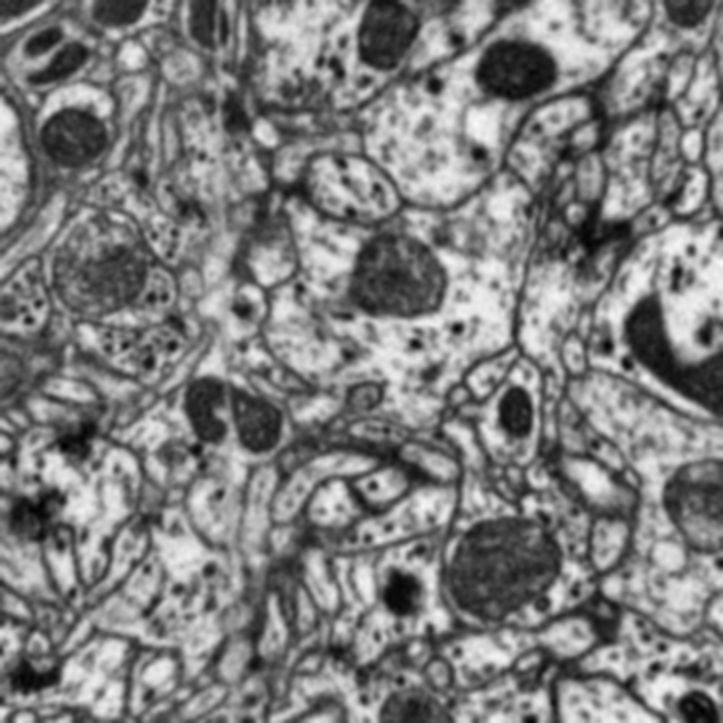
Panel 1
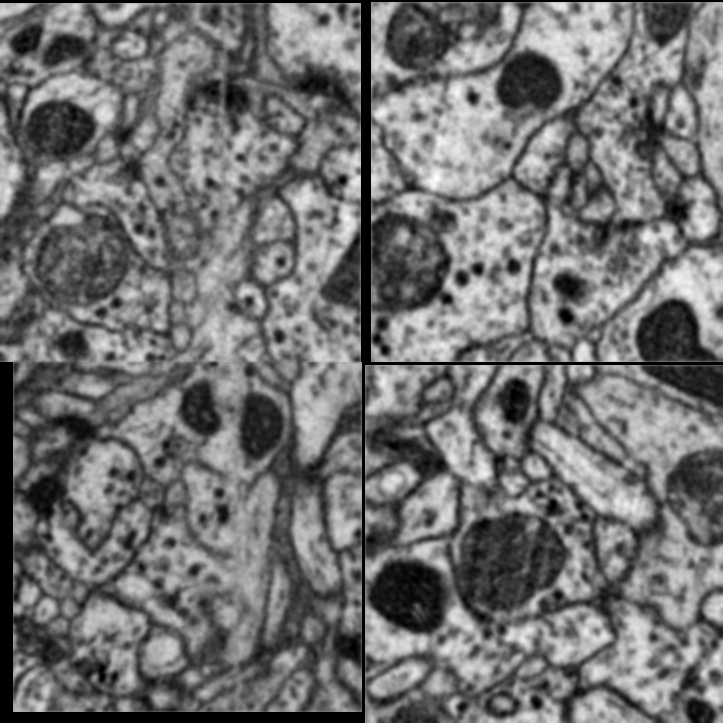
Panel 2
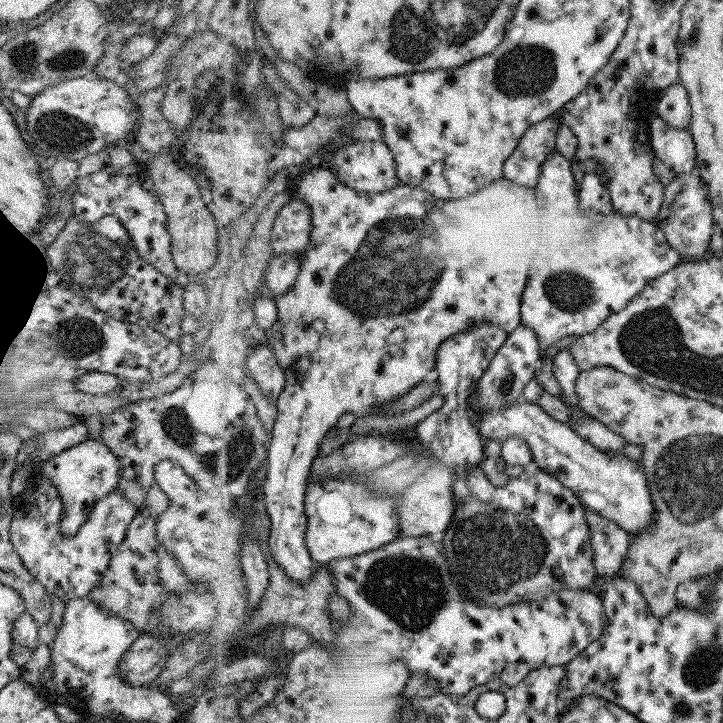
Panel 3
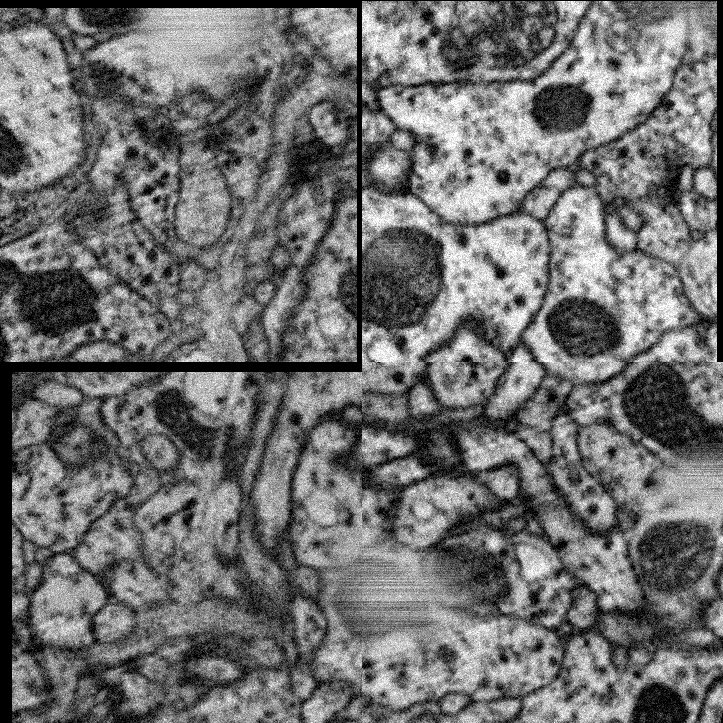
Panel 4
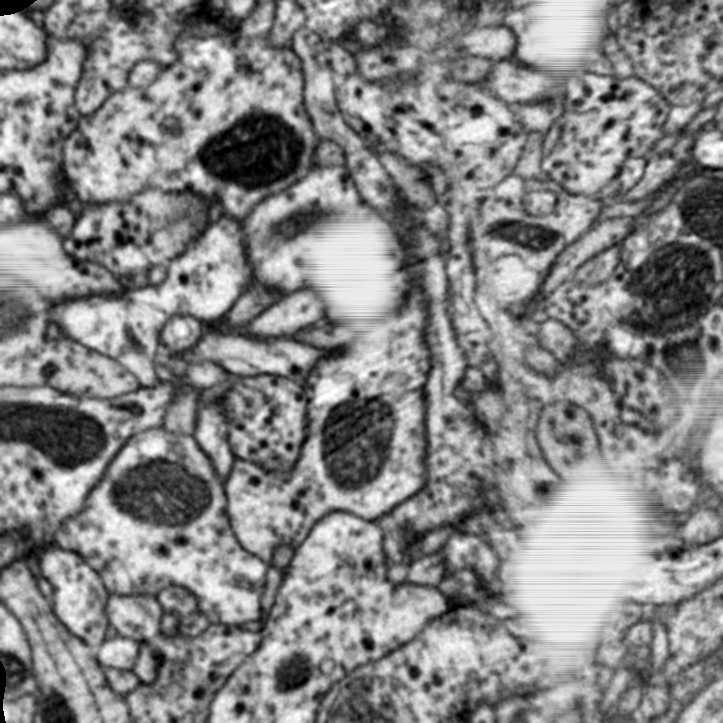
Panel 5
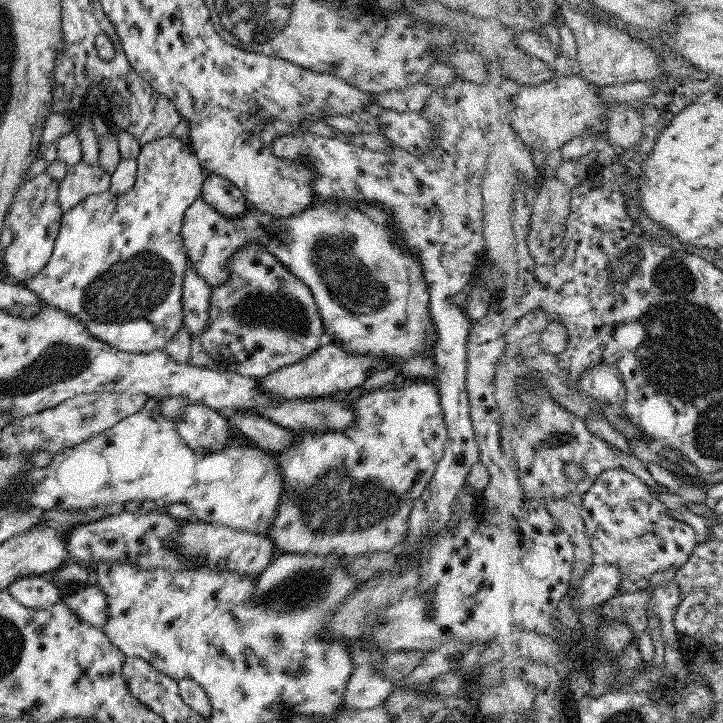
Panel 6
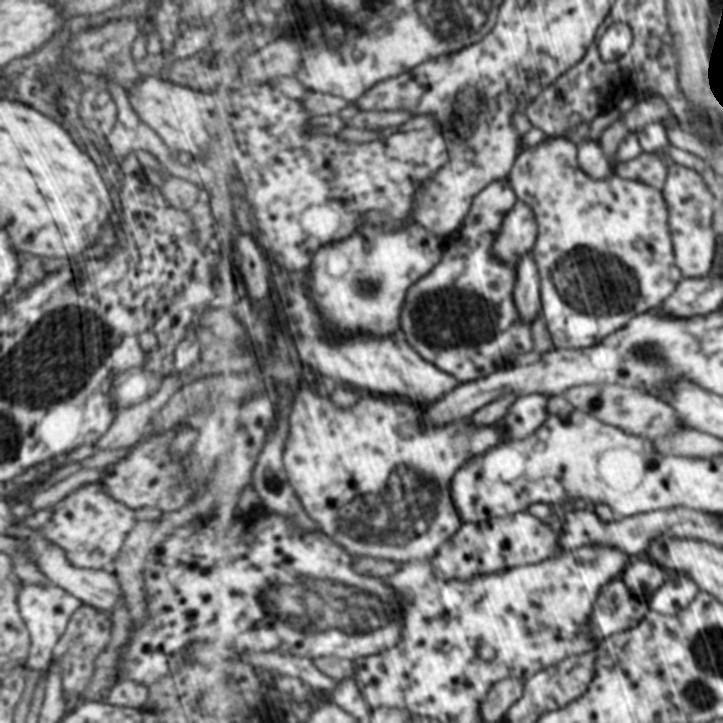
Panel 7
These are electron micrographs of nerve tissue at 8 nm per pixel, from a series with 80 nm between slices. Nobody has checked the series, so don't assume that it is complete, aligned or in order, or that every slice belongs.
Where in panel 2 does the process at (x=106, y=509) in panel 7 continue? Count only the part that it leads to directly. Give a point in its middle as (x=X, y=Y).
(x=56, y=535)

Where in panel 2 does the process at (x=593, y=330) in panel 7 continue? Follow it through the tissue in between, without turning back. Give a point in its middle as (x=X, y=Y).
(x=583, y=277)

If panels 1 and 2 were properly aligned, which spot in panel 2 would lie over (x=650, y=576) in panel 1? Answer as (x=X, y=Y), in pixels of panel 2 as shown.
(x=651, y=573)

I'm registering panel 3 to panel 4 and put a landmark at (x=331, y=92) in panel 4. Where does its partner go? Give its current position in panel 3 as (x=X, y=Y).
(x=293, y=88)

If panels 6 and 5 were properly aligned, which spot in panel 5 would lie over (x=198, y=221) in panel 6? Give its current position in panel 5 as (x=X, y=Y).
(x=251, y=533)

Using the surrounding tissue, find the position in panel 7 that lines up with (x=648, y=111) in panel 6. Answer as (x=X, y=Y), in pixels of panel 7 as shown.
(x=60, y=104)

